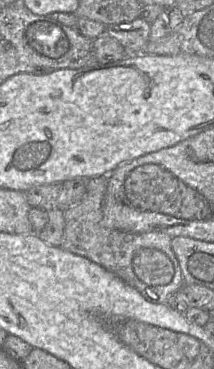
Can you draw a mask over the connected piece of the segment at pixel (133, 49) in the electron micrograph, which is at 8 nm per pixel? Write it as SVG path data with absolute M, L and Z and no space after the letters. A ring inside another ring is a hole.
M139 17L129 23L107 25L105 32L117 40L127 56L135 55L149 40L151 26Z

